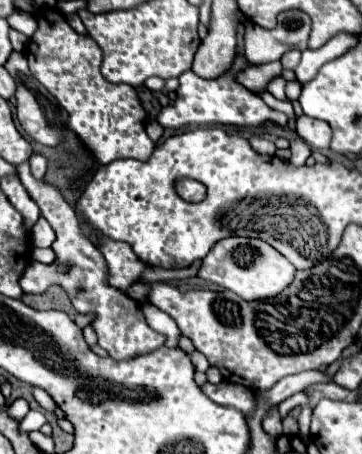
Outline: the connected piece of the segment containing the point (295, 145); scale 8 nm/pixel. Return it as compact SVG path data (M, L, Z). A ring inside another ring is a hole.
M296 138L296 140L292 140L290 142L290 150L292 150L292 158L290 158L290 164L292 166L304 166L304 162L306 162L306 158L310 156L310 146L304 142L304 140L300 140L300 138Z

